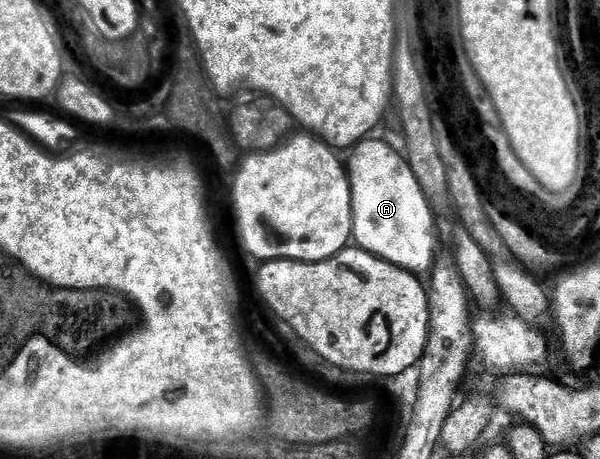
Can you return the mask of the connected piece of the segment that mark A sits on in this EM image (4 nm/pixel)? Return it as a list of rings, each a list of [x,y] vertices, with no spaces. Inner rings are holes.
[[[363,140],[359,143],[363,147],[363,177],[351,177],[351,185],[359,185],[359,193],[363,193],[363,221],[359,221],[359,235],[354,238],[354,244],[371,253],[382,261],[390,261],[401,269],[407,269],[410,273],[424,275],[431,269],[435,261],[435,214],[428,196],[423,193],[418,177],[410,169],[410,163],[406,156],[391,144],[388,149],[383,149],[383,141],[380,145],[366,145]]]

